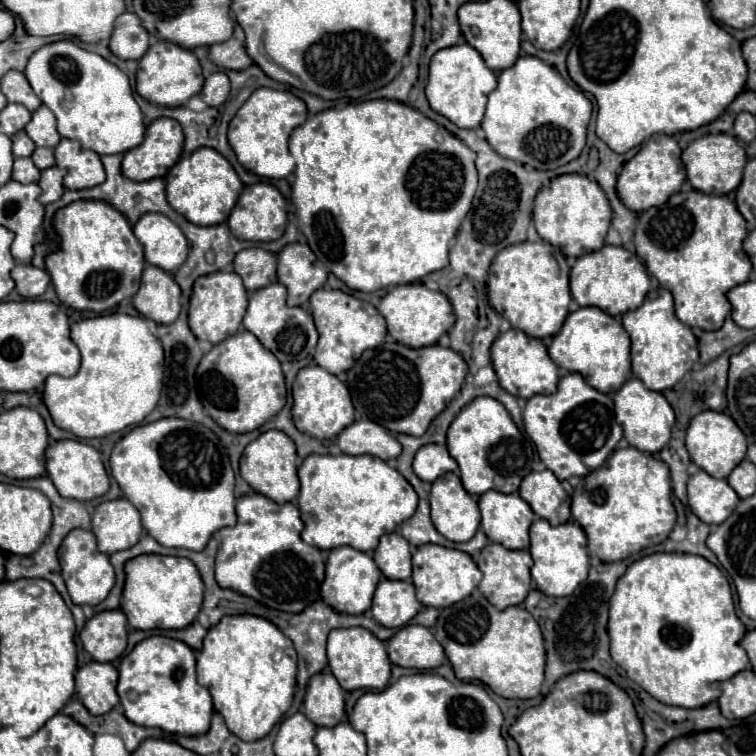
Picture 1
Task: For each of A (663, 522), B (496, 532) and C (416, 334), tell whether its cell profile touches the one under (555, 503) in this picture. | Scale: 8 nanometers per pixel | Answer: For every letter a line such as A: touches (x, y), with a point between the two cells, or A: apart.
A: touches (570, 502)
B: touches (528, 503)
C: apart

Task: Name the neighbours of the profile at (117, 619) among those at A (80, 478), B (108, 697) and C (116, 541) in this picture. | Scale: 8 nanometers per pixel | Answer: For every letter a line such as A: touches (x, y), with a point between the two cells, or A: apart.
A: apart
B: touches (103, 662)
C: apart

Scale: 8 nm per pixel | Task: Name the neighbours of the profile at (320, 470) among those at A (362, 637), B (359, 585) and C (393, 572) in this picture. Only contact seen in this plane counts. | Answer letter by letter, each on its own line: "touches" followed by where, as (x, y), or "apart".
A: apart
B: touches (352, 548)
C: touches (380, 537)

